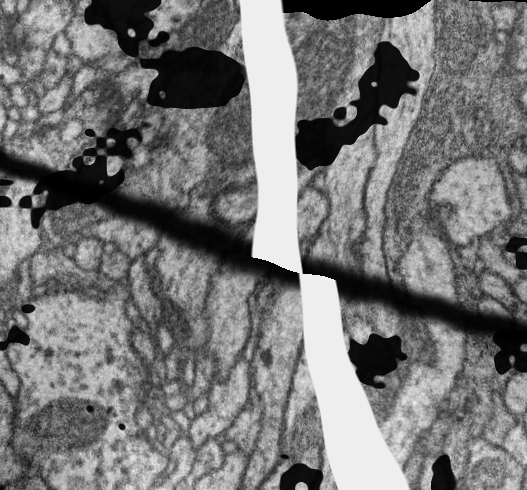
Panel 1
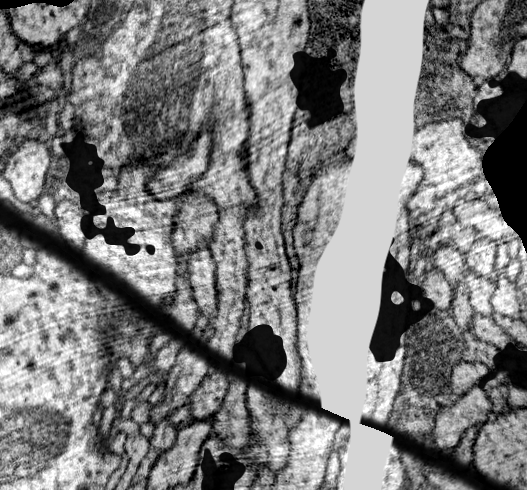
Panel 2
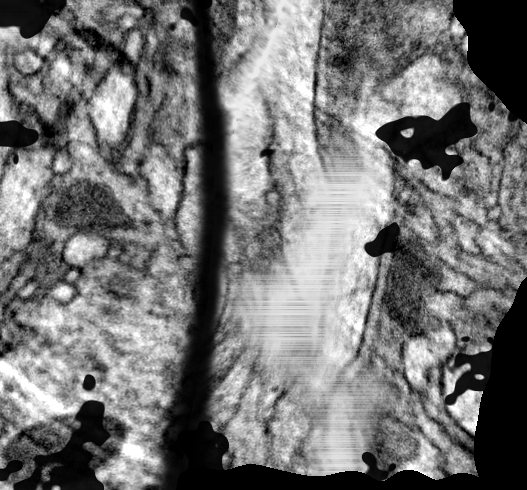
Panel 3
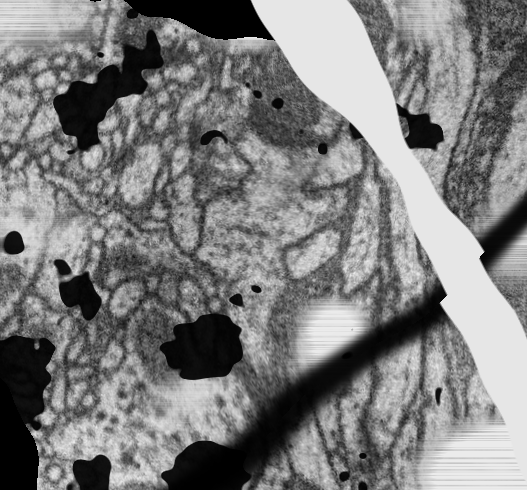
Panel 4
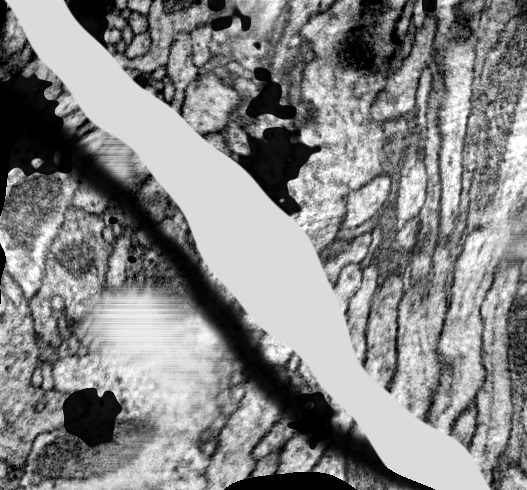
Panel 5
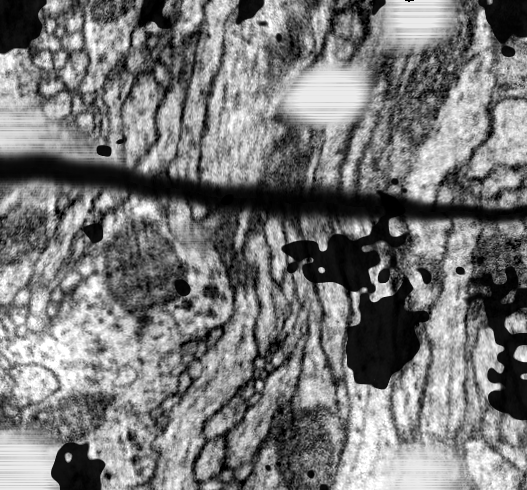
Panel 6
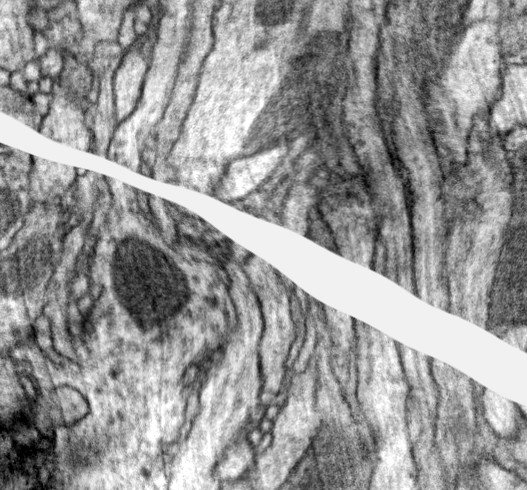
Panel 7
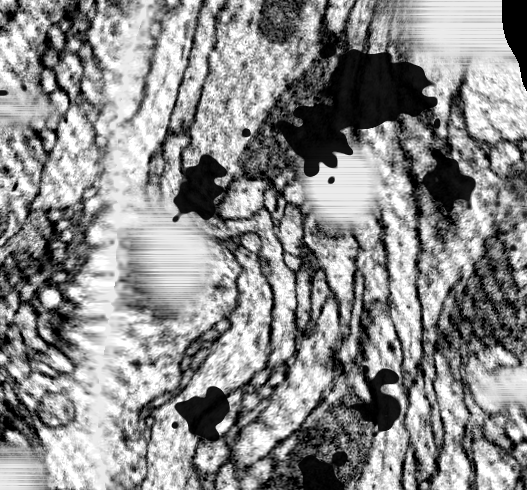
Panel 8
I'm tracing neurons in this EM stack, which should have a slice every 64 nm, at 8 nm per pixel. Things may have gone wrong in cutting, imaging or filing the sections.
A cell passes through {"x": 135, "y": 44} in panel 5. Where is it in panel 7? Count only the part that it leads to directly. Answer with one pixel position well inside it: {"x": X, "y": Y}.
{"x": 73, "y": 29}

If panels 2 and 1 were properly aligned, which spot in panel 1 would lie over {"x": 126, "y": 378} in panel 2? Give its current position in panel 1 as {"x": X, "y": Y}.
{"x": 169, "y": 386}

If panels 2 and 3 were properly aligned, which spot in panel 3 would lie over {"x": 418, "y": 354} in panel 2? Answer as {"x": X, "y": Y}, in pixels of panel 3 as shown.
{"x": 392, "y": 275}

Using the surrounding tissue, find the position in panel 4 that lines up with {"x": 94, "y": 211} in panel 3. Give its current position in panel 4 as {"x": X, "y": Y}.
{"x": 128, "y": 266}

